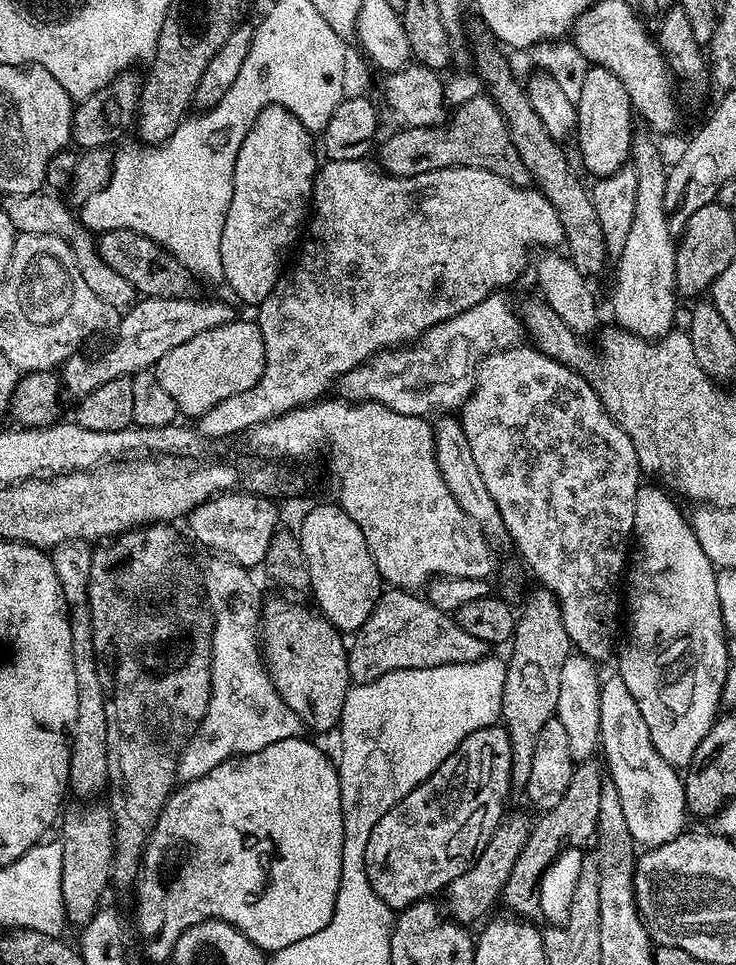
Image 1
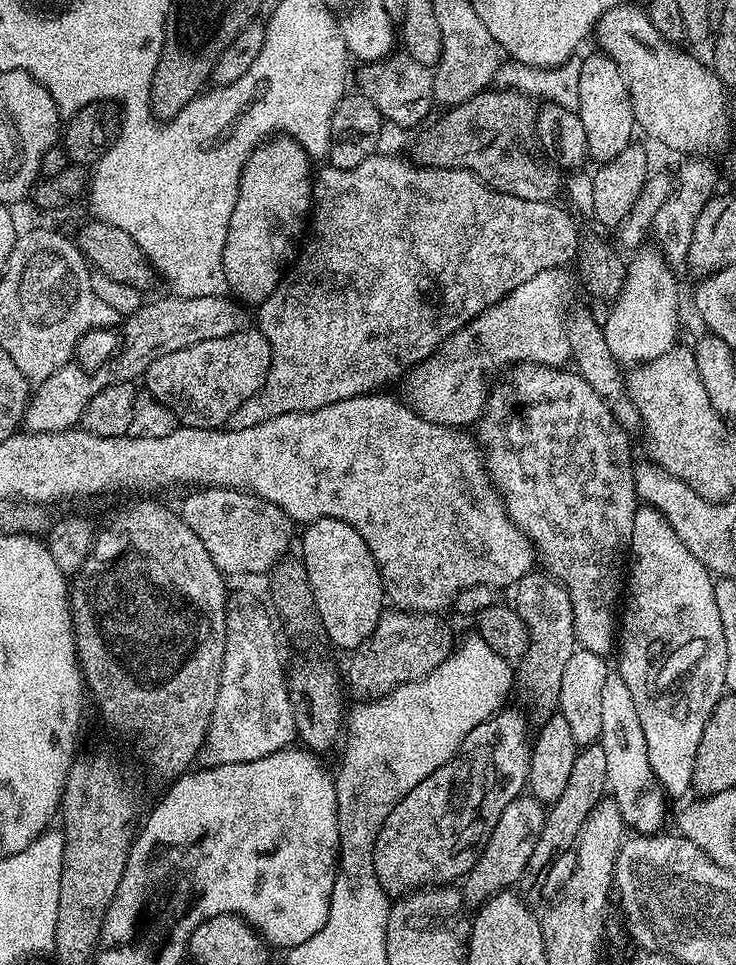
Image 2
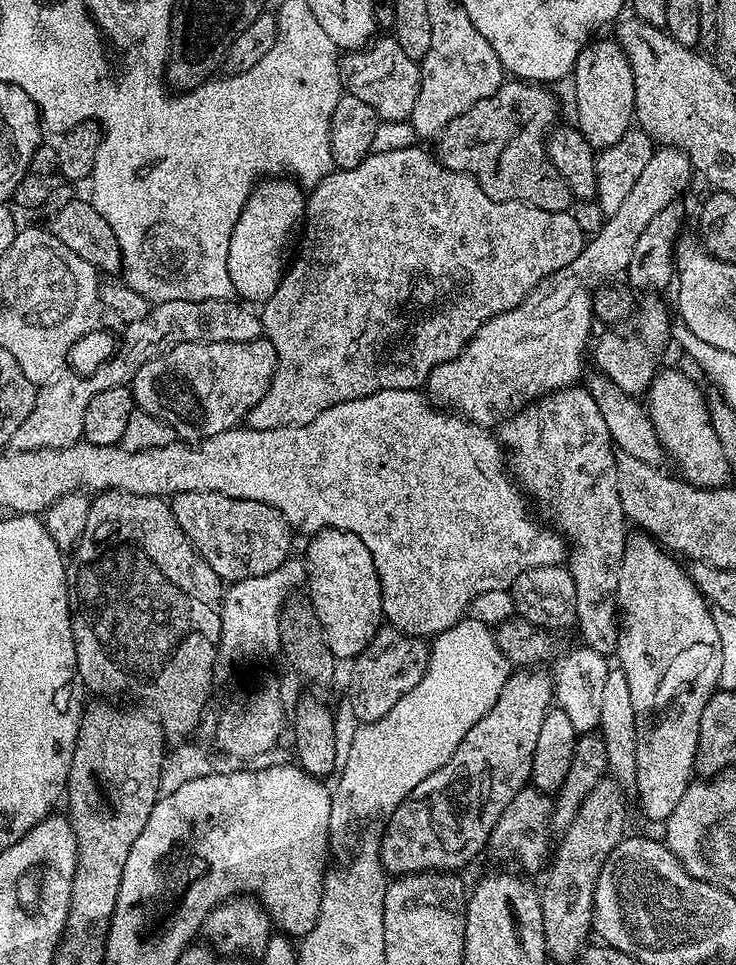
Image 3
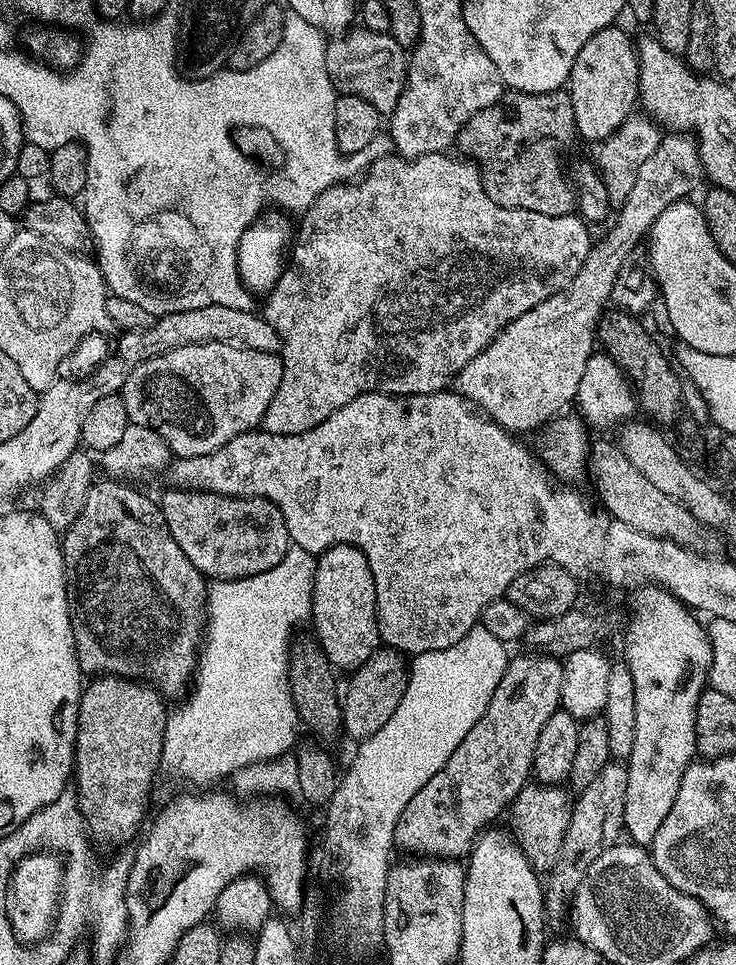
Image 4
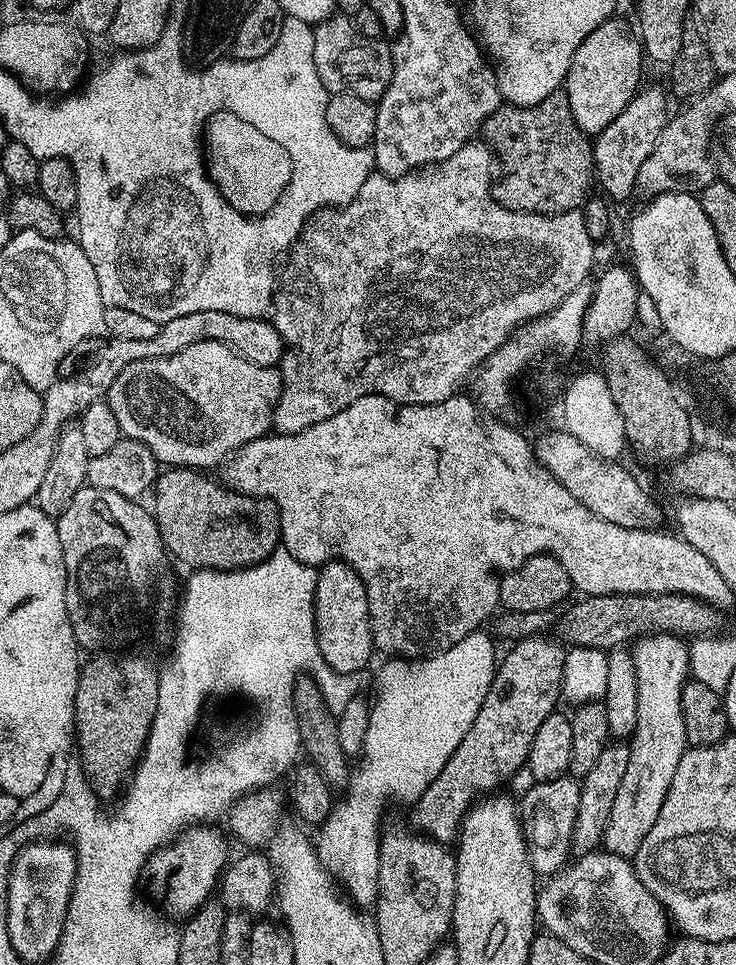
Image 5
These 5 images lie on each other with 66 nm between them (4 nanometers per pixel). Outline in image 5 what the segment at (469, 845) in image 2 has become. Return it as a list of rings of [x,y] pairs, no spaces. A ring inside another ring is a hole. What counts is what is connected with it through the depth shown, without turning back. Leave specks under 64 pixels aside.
[[[548,634],[528,636],[525,640],[517,640],[511,645],[508,653],[503,653],[496,669],[496,676],[492,679],[490,690],[482,702],[482,710],[478,710],[478,718],[466,730],[466,738],[458,742],[458,750],[450,754],[446,766],[430,782],[428,787],[411,805],[413,829],[419,830],[423,835],[430,836],[441,842],[452,842],[460,835],[460,826],[464,822],[468,809],[485,794],[491,793],[499,784],[504,784],[516,771],[523,769],[528,763],[530,742],[534,742],[534,734],[538,734],[538,726],[546,722],[550,713],[557,711],[561,703],[562,693],[562,666],[564,665],[565,645],[559,639],[551,640]]]

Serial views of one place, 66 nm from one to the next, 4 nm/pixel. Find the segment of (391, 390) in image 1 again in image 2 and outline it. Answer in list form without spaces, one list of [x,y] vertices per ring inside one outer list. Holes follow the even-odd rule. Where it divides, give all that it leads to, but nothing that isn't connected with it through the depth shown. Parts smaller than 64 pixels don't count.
[[[567,267],[547,268],[545,272],[534,274],[534,278],[522,282],[522,286],[508,293],[503,300],[475,316],[452,336],[445,338],[436,351],[431,352],[421,364],[407,373],[403,381],[405,384],[402,396],[408,407],[426,418],[426,422],[440,424],[443,428],[464,430],[475,425],[486,411],[490,391],[490,380],[487,380],[487,376],[491,372],[496,372],[507,364],[545,364],[547,368],[567,365],[572,355],[572,347],[568,341],[566,313],[569,311],[568,299],[572,296],[572,280],[574,284],[573,273],[568,271]]]

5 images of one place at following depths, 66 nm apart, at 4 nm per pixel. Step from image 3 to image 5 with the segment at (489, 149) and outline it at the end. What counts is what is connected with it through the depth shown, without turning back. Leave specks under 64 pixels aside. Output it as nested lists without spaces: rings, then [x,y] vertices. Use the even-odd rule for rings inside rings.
[[[562,90],[550,94],[534,108],[518,108],[515,104],[505,103],[496,108],[494,114],[484,119],[482,129],[483,143],[494,153],[498,172],[504,175],[504,188],[508,191],[506,206],[515,212],[543,212],[554,216],[562,212],[575,212],[583,209],[584,201],[589,199],[588,192],[594,188],[594,165],[592,163],[593,141],[574,122],[570,114],[568,95]]]

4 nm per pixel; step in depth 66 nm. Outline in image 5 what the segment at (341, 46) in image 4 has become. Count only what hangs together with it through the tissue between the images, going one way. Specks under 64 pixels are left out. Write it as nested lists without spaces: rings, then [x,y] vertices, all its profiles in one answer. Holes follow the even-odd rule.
[[[333,14],[328,19],[313,27],[314,38],[314,67],[322,86],[330,94],[345,92],[354,94],[358,98],[366,98],[373,102],[379,101],[392,77],[392,50],[383,39],[371,40],[361,32],[357,32],[356,25],[347,15]]]

